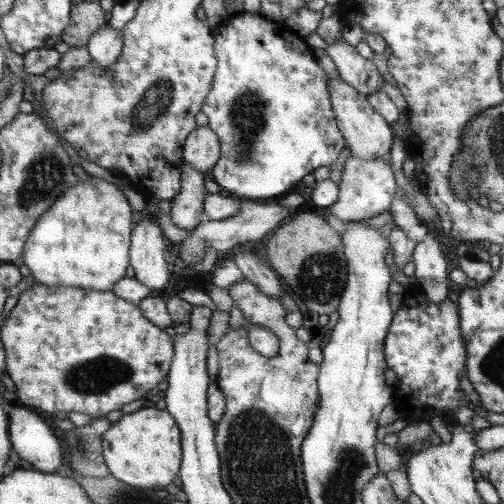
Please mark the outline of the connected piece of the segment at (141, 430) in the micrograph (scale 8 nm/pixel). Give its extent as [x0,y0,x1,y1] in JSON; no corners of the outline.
[106,407,182,488]

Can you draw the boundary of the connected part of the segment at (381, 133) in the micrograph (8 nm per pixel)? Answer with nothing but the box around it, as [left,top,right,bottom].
[328,77,395,159]

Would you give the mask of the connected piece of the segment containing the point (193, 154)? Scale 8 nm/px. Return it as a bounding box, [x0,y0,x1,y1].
[184,125,220,175]

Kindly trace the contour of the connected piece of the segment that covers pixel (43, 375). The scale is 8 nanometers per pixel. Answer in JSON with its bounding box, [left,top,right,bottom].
[3,283,175,419]

